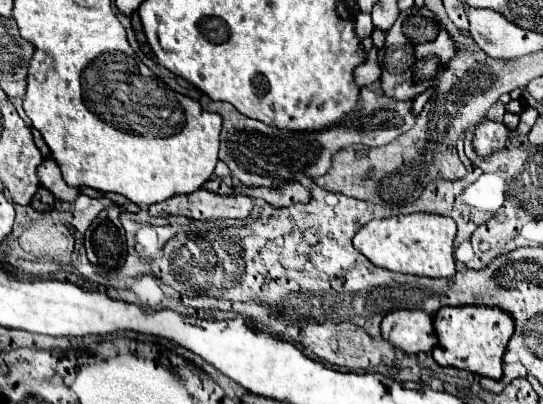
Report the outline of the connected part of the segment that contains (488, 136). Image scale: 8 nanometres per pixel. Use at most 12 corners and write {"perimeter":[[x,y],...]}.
{"perimeter":[[486,119],[474,134],[477,154],[505,148],[510,130]]}

